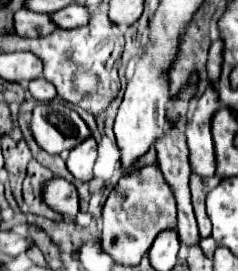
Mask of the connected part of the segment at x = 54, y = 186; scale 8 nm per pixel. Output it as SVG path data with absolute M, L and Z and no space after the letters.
M53 177L47 181L41 189L41 197L47 203L49 209L53 209L59 215L67 215L73 221L79 215L79 197L77 197L77 189L73 187L73 183L69 181Z

